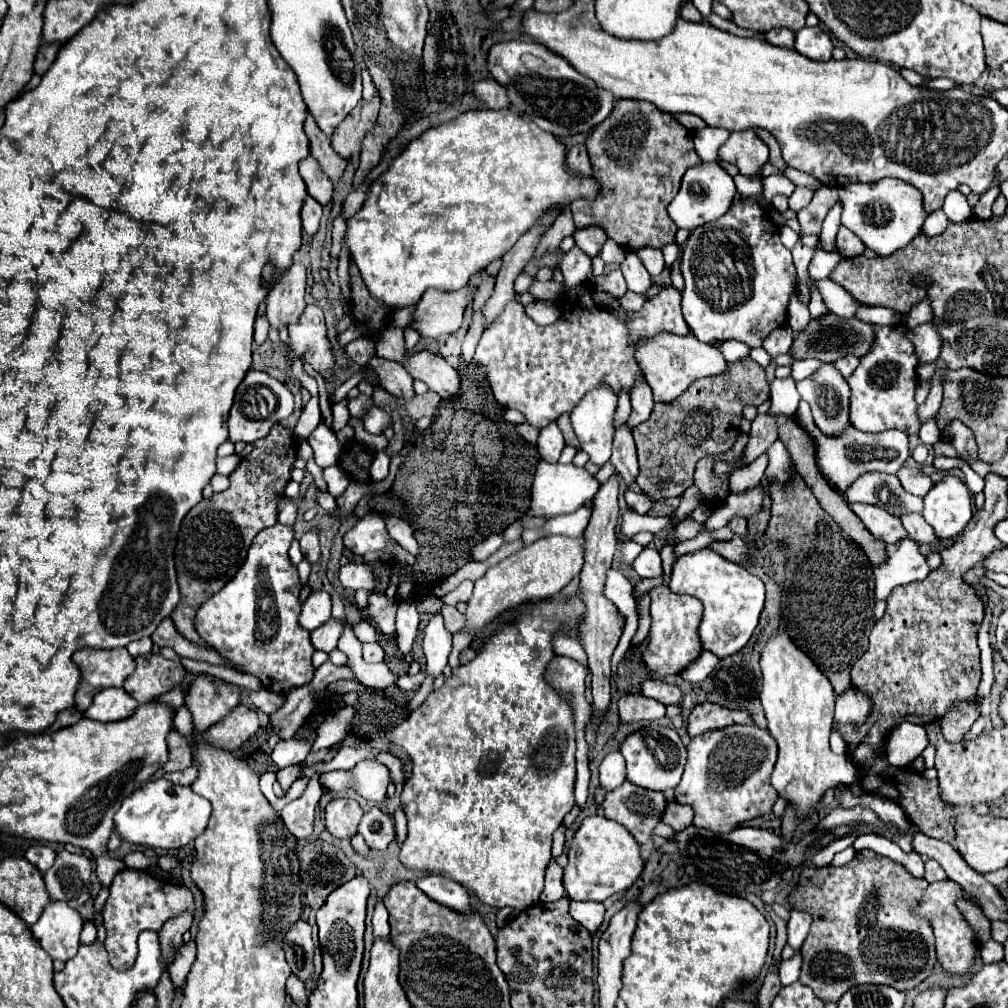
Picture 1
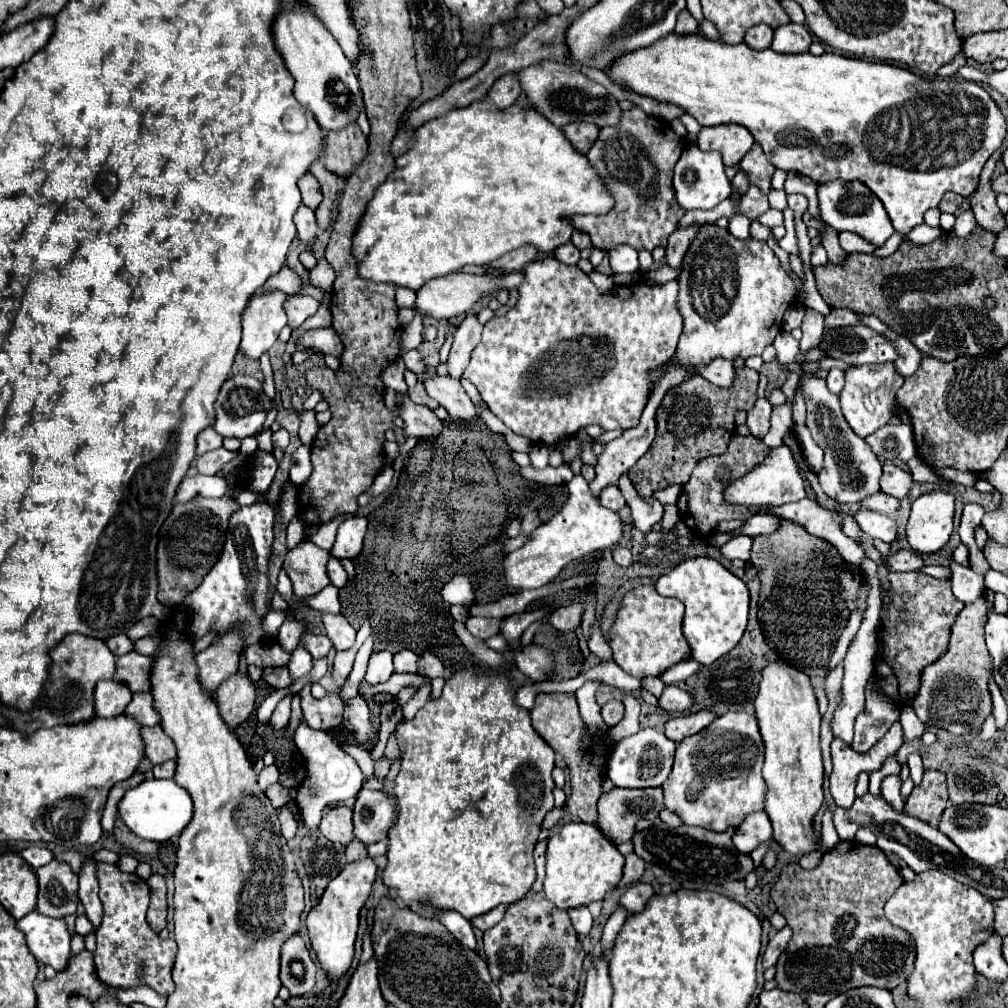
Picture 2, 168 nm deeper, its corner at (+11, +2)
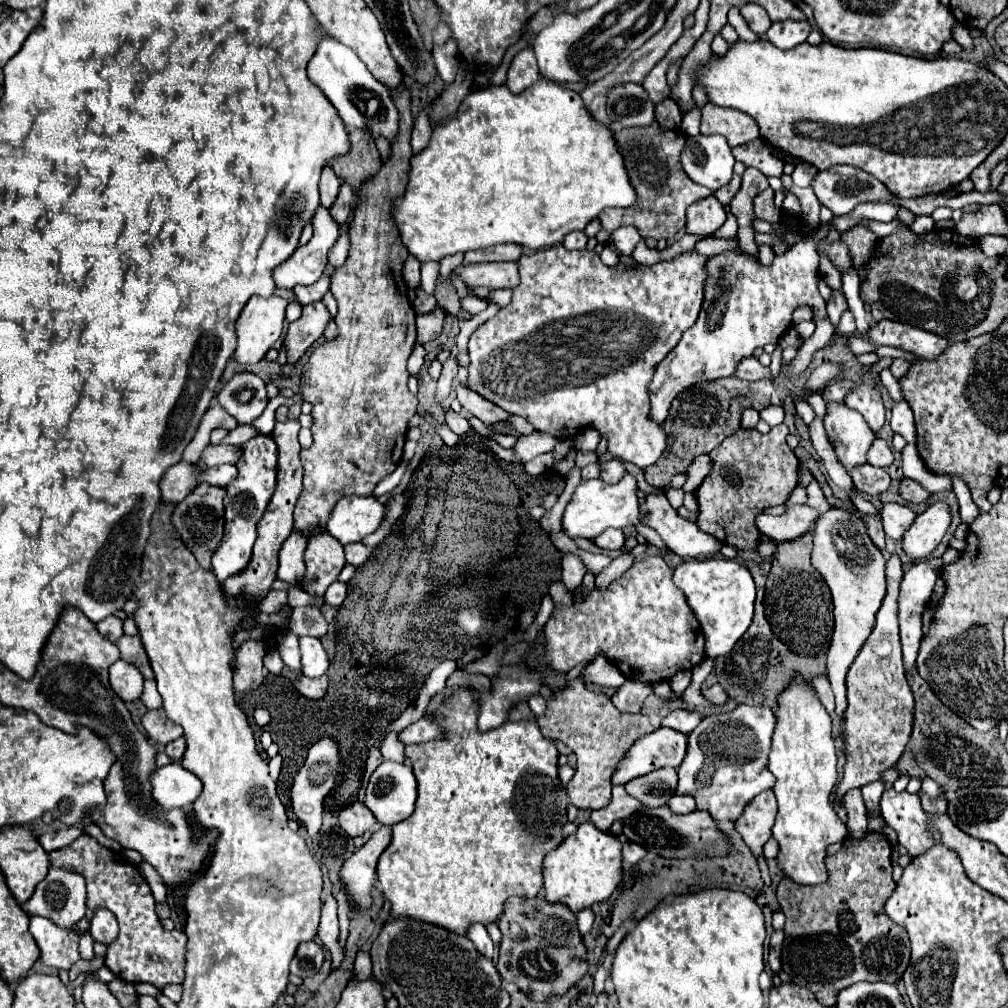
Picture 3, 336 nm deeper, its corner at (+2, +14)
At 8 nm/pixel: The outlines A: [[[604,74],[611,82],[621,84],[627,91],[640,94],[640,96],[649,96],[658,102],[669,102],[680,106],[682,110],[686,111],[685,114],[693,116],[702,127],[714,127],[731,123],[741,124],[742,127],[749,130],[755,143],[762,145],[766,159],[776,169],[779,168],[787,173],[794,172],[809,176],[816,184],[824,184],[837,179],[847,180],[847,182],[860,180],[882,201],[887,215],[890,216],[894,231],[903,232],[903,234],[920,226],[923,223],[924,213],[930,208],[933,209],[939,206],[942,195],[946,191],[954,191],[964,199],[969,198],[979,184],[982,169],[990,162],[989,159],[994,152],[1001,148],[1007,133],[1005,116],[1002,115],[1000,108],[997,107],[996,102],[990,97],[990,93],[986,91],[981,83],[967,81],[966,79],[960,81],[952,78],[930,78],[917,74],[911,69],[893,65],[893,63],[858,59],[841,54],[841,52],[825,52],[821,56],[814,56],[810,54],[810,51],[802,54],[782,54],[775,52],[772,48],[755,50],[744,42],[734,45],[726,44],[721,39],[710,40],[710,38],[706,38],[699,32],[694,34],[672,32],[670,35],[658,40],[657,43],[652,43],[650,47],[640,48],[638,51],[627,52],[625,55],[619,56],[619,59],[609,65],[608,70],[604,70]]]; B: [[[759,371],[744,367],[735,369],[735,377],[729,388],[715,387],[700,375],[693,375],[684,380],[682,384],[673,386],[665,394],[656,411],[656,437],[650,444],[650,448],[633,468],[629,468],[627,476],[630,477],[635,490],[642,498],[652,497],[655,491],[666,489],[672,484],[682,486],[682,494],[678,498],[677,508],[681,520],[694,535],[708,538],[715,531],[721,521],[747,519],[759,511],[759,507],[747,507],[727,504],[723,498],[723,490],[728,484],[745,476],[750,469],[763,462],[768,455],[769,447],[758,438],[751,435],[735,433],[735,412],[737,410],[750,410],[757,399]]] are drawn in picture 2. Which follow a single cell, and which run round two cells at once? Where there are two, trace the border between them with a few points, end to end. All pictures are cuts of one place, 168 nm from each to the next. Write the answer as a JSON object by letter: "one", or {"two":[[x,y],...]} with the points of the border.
{"A":"one","B":{"two":[[734,432],[723,452],[702,457],[695,464],[683,486]]}}

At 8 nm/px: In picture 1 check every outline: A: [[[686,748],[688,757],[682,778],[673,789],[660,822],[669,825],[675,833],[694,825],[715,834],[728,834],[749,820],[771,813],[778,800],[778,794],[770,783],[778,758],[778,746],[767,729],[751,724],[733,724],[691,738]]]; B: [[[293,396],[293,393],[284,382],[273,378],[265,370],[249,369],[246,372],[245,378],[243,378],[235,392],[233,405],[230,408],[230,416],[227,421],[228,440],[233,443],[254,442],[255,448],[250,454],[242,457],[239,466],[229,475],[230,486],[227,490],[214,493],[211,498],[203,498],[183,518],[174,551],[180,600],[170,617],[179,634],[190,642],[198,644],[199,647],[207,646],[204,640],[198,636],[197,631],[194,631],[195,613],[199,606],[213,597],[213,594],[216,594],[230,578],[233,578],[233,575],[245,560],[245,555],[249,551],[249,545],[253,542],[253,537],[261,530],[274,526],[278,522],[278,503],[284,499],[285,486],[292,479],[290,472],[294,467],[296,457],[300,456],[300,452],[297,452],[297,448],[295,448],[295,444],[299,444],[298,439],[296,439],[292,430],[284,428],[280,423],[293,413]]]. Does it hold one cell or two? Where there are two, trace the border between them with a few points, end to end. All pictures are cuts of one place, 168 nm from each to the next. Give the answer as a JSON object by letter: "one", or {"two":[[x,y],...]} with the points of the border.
{"A":{"two":[[671,797],[681,804],[687,805],[692,810],[693,824]]},"B":{"two":[[279,423],[274,424],[264,437],[253,441]]}}

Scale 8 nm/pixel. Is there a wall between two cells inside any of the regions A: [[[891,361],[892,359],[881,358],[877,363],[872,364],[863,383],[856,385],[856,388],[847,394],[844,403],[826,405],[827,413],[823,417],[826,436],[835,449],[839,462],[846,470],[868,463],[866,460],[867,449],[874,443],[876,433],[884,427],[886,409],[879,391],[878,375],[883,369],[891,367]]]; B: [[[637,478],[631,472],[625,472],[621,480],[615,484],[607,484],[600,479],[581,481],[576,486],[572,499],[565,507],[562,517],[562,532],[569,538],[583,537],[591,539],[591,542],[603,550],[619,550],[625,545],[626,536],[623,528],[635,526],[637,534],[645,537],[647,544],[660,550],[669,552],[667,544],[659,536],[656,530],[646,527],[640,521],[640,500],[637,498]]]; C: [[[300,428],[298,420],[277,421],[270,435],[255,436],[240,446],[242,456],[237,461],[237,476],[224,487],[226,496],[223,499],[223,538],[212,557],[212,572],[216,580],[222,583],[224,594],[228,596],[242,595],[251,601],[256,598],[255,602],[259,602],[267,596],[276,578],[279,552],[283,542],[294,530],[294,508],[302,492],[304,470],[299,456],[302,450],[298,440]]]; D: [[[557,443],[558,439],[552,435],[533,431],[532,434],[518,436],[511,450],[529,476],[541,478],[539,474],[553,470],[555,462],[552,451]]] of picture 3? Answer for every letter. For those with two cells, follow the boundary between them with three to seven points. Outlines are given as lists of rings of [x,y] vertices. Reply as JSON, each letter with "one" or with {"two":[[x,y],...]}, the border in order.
{"A":{"two":[[844,403],[854,409],[875,433]]},"B":{"two":[[621,529],[619,527],[607,527],[591,539]]},"C":{"two":[[271,435],[276,446],[275,485],[255,528],[250,560],[243,569],[221,582]]},"D":{"two":[[551,453],[541,453],[522,463]]}}

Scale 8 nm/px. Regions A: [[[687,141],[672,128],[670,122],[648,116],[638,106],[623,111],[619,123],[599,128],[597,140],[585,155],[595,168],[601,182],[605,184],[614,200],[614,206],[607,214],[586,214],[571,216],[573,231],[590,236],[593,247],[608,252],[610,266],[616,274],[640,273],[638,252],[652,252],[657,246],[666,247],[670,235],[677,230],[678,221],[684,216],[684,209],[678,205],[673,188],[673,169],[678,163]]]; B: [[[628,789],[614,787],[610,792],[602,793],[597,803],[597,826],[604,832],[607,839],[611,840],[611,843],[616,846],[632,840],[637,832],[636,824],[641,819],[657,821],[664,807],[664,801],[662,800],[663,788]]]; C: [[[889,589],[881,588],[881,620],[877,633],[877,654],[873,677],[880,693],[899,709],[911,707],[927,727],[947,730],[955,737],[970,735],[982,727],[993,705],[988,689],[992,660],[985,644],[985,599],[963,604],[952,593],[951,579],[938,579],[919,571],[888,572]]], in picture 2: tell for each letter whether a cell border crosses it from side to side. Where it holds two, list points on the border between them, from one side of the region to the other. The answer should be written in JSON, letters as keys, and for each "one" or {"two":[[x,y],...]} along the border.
{"A":{"two":[[607,251],[621,243],[625,243],[637,252]]},"B":"one","C":{"two":[[965,604],[951,625],[948,647],[939,658],[922,670],[918,693],[910,703]]}}

